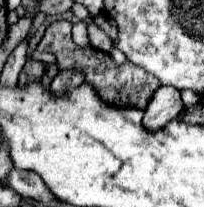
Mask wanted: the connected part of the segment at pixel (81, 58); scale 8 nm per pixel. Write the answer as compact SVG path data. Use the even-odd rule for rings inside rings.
M57 20L51 22L45 30L43 40L37 46L39 52L49 52L57 58L59 70L79 70L85 76L85 82L91 84L97 92L97 96L115 108L137 108L145 110L149 100L153 98L155 90L161 86L157 78L153 78L149 72L141 70L139 66L133 66L133 62L125 62L125 68L115 64L113 58L107 52L95 50L95 48L81 48L71 40L71 22L69 20Z

